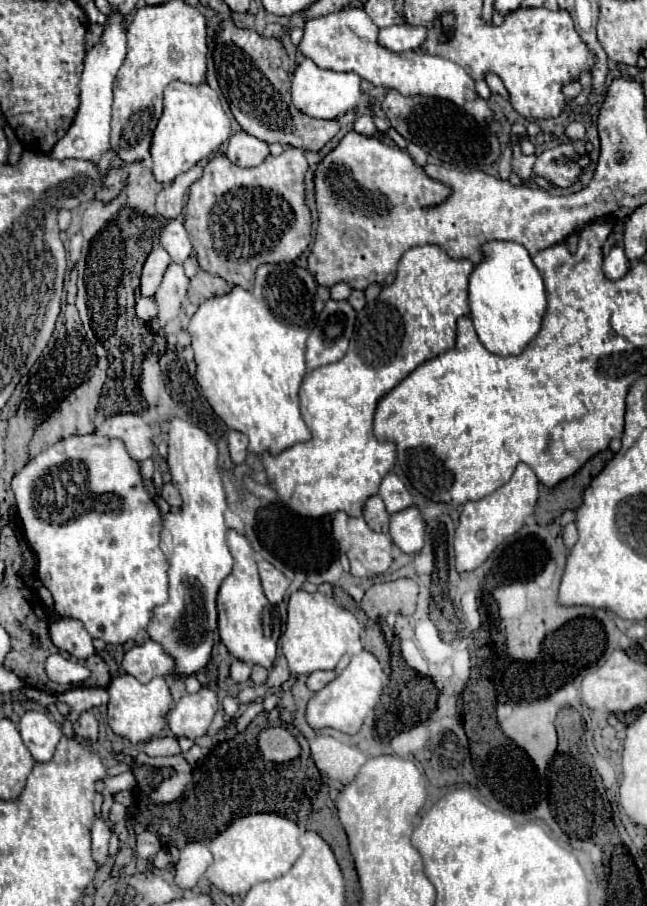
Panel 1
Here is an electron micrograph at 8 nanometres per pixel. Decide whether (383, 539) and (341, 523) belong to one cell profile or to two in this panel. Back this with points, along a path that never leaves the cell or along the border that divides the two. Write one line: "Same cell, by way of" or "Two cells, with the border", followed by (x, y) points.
Same cell, by way of (352, 538)

